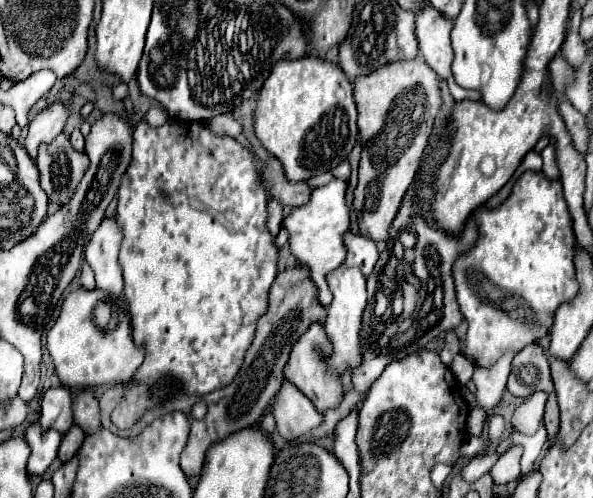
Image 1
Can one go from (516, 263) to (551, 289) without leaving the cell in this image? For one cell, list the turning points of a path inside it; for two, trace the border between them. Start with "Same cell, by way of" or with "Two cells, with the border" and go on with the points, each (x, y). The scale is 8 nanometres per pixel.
Same cell, by way of (534, 280)

